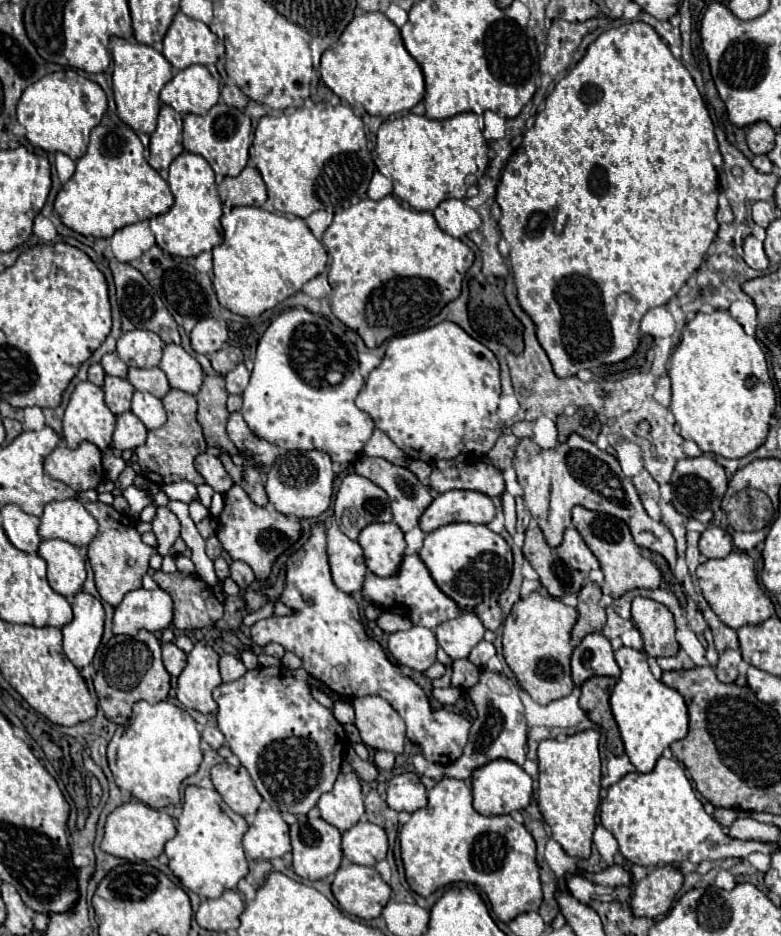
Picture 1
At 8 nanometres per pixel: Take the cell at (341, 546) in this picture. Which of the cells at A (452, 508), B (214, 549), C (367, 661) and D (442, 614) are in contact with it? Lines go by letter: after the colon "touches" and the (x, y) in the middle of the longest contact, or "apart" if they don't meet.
A: apart
B: apart
C: touches (329, 565)
D: touches (363, 581)

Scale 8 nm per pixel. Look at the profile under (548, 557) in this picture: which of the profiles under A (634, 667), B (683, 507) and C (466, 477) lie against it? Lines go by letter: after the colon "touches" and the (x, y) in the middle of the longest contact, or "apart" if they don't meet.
A: apart
B: apart
C: apart

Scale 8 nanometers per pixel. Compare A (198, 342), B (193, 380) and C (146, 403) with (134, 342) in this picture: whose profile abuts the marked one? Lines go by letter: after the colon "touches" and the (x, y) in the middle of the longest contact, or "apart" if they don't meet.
A: apart
B: touches (161, 354)
C: apart

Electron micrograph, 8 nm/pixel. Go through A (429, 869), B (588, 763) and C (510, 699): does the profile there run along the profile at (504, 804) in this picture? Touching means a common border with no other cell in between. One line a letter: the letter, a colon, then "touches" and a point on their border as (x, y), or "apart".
A: touches (477, 810)
B: touches (534, 790)
C: touches (494, 760)

